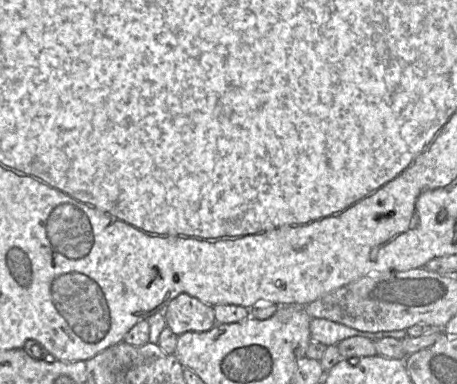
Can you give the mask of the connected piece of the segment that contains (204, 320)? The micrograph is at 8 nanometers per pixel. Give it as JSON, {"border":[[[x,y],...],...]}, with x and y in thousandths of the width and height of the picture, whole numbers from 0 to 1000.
{"border":[[[411,766],[381,776],[359,810],[363,852],[394,875],[407,865],[451,865],[470,844],[466,799]]]}

